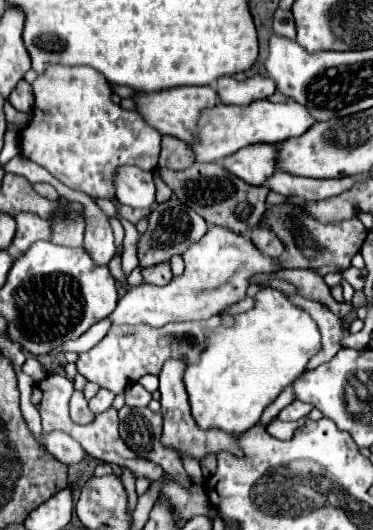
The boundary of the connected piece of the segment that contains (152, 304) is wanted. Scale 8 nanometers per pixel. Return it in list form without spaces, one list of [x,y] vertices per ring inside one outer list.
[[[209,227],[205,237],[193,243],[183,257],[187,265],[185,273],[173,277],[169,285],[157,287],[143,283],[127,289],[127,293],[119,299],[117,309],[109,315],[113,323],[147,323],[153,327],[163,327],[169,321],[203,321],[215,313],[221,315],[227,307],[245,299],[245,291],[253,275],[283,269],[275,259],[261,255],[251,239],[229,233],[221,227]]]

